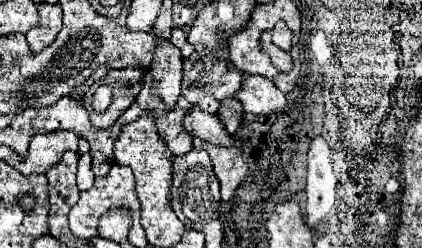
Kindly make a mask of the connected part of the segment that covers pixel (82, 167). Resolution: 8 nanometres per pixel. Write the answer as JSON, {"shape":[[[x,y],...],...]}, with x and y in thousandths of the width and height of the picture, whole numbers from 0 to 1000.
{"shape":[[[199,617],[190,625],[190,657],[185,657],[185,706],[180,706],[180,730],[185,730],[185,754],[190,770],[204,770],[223,746],[223,698],[213,681],[213,617]]]}

